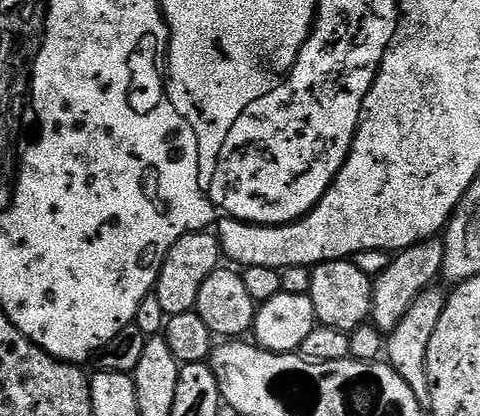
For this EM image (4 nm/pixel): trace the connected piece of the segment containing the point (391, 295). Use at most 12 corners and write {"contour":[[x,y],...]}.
{"contour":[[439,237],[398,252],[371,284],[370,322],[397,329],[442,276]]}

